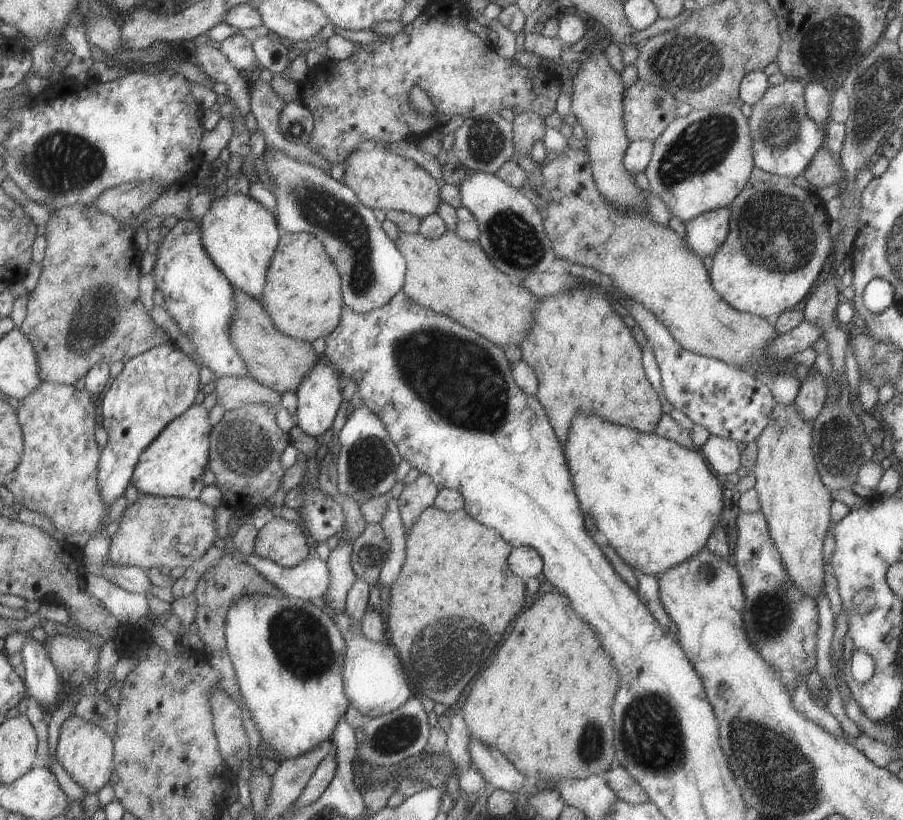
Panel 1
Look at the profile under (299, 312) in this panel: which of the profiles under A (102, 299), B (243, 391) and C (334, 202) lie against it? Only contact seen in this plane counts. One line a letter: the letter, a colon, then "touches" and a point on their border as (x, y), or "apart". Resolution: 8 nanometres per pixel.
A: apart
B: apart
C: touches (326, 255)

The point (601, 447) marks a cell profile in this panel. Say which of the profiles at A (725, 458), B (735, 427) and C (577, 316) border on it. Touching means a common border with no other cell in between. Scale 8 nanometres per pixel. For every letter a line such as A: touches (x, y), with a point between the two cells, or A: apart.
A: touches (709, 466)
B: apart
C: touches (604, 419)

